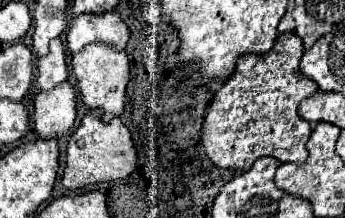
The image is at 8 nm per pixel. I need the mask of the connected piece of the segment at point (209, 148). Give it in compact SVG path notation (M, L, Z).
M286 32L276 38L270 52L244 54L238 60L234 74L214 94L202 126L202 146L216 166L248 170L260 156L294 164L308 158L306 142L312 128L310 122L298 116L298 104L314 94L318 86L298 68L302 52L304 44L298 34Z

